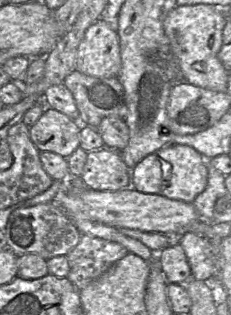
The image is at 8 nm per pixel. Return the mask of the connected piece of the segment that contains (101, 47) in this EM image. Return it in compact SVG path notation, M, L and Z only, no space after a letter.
M103 19L85 31L76 54L75 70L92 77L117 77L121 67L118 34Z

